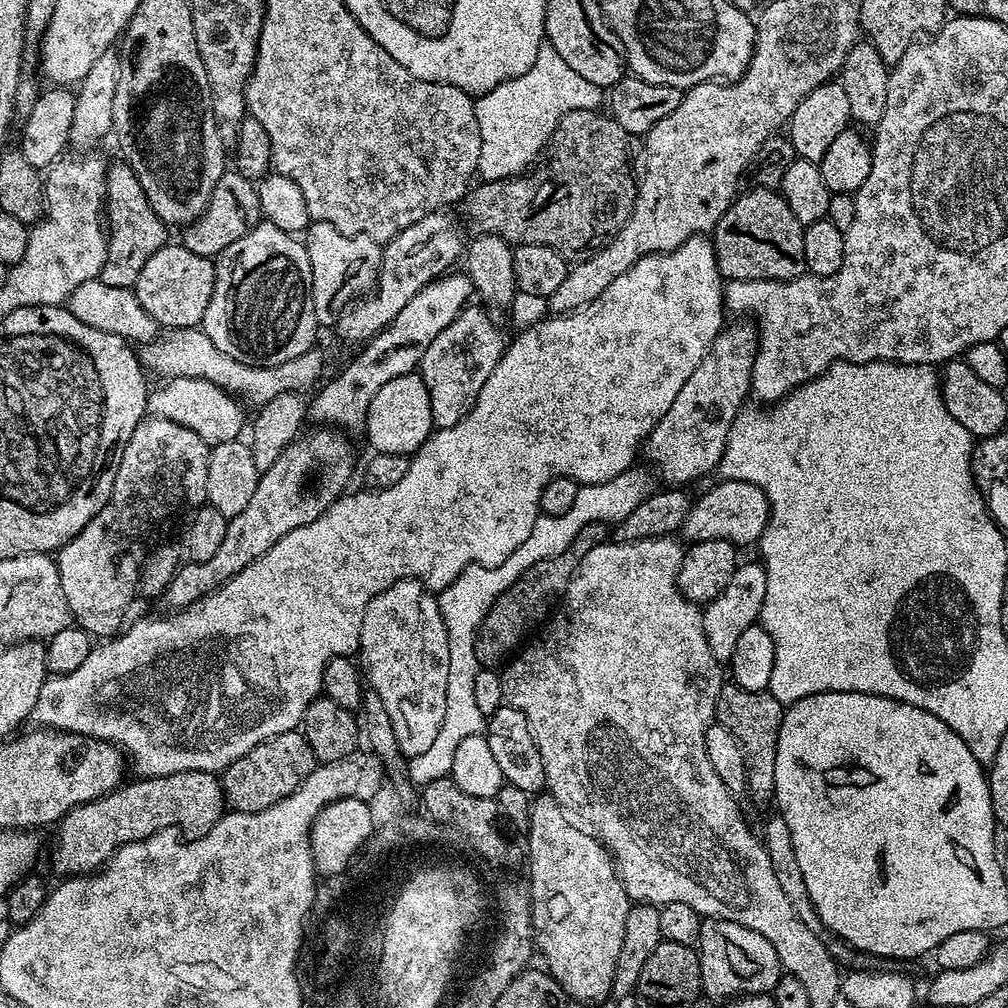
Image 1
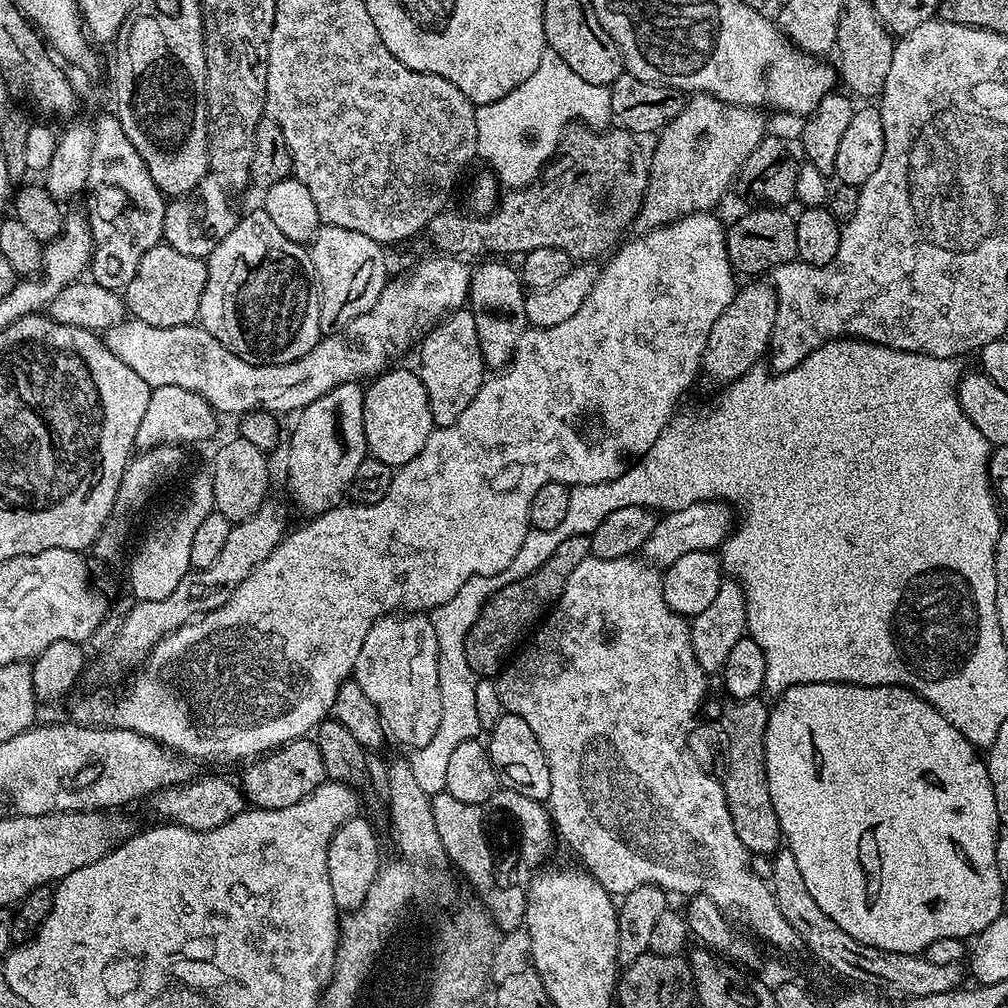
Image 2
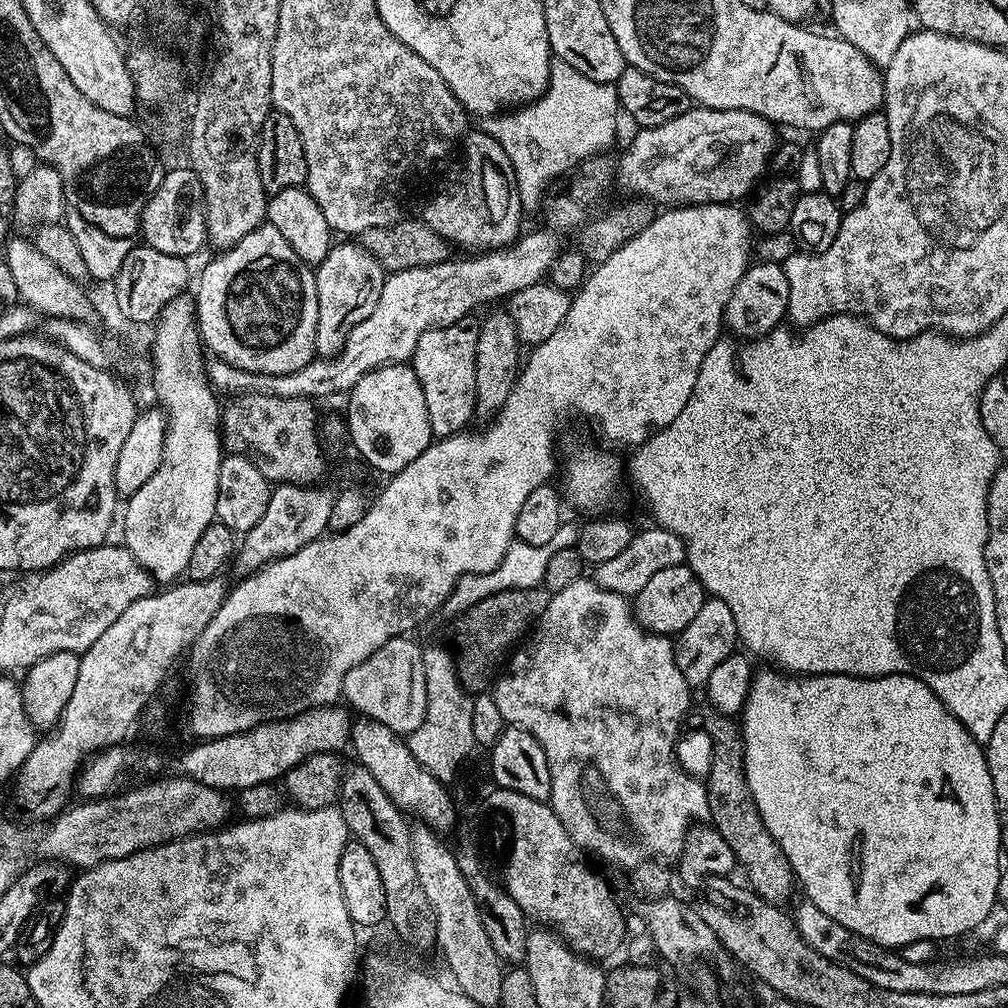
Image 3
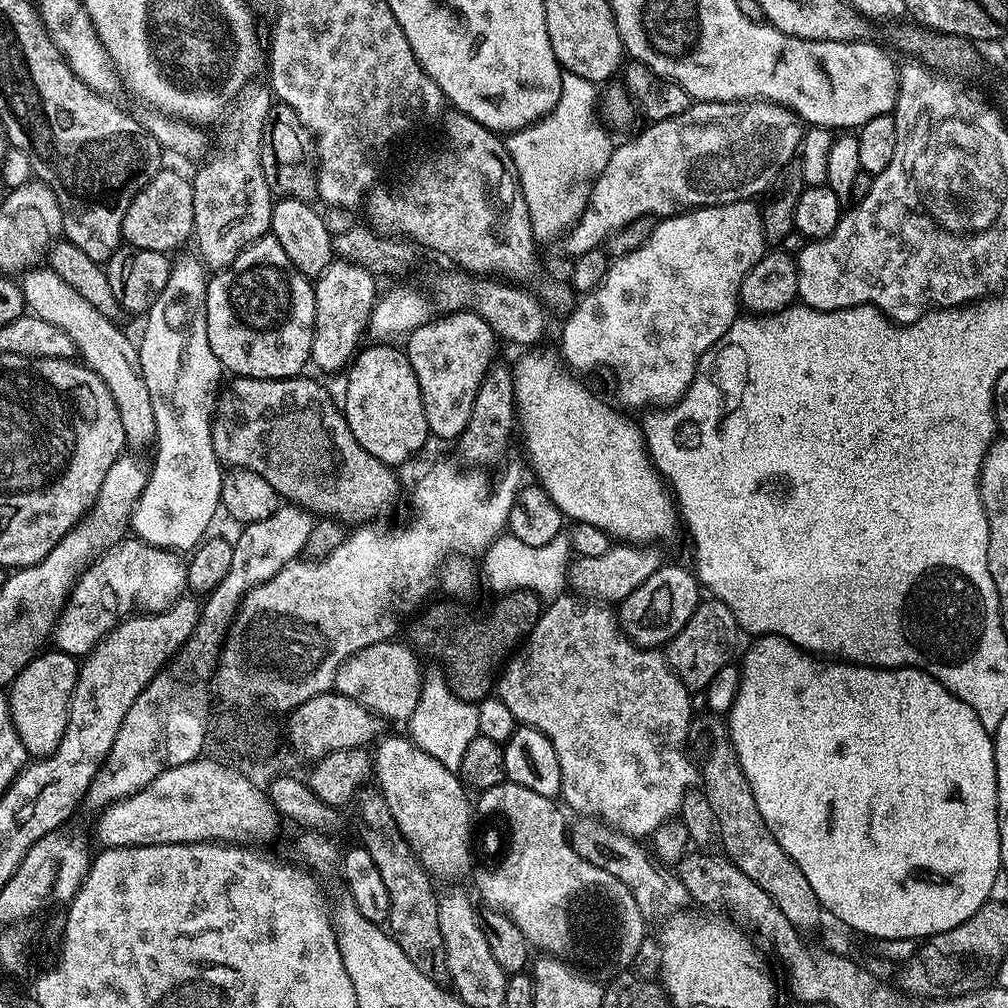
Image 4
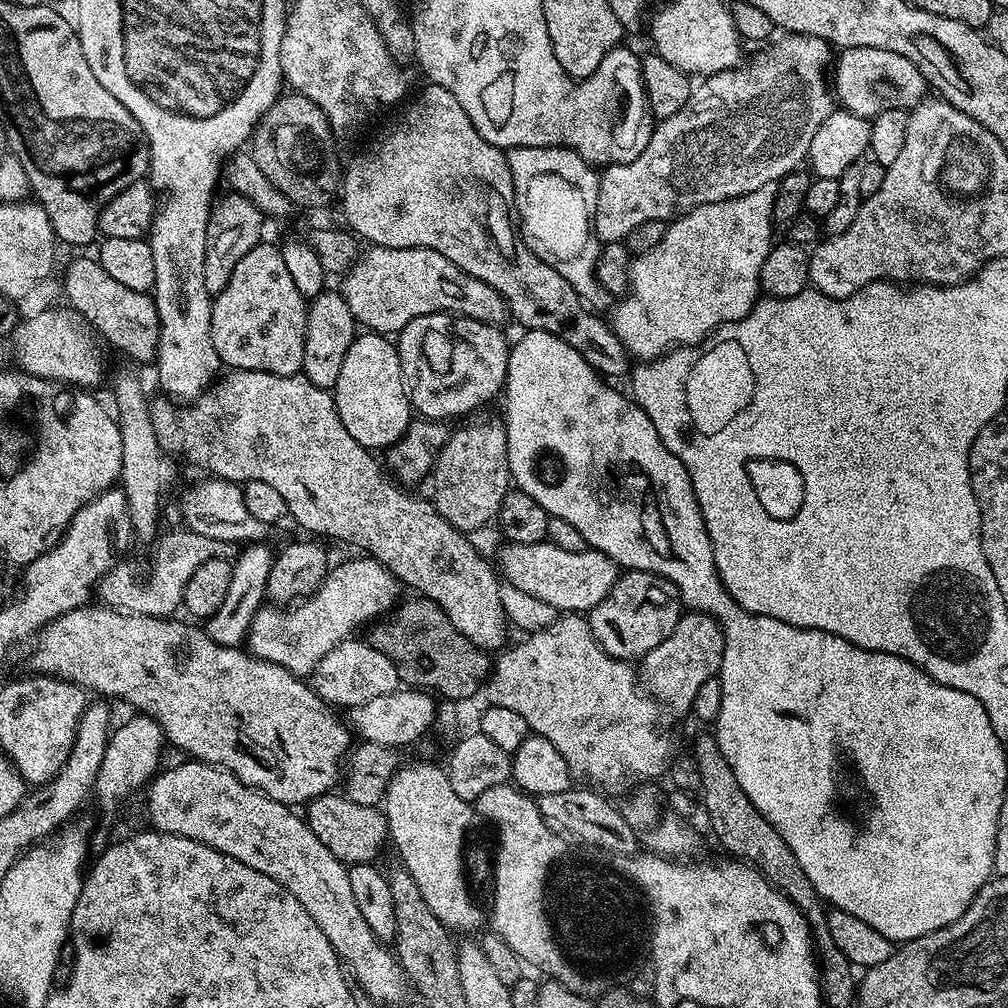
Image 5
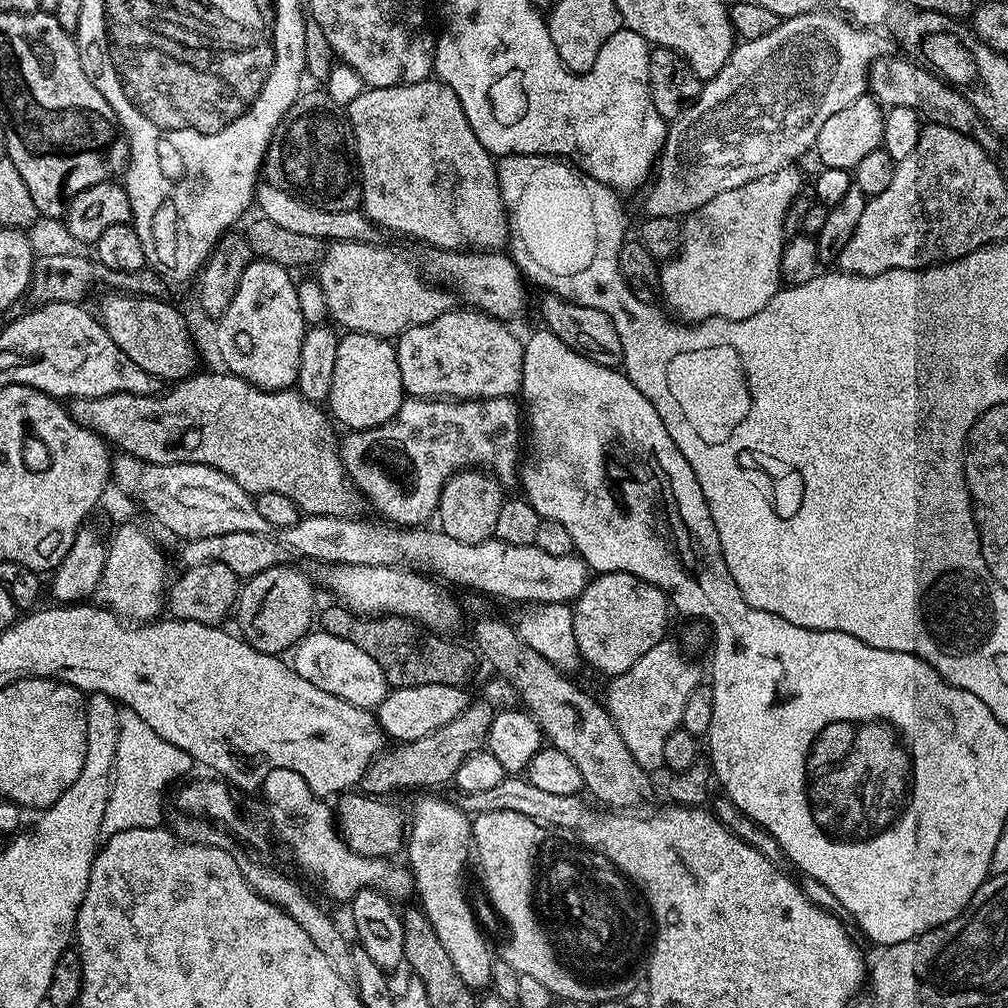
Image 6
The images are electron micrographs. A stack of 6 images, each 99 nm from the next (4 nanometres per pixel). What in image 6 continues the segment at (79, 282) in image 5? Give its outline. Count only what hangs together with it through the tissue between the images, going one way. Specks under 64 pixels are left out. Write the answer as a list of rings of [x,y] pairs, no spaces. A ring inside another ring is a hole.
[[[109,291],[100,300],[98,319],[104,329],[114,338],[118,350],[142,366],[146,374],[160,377],[164,382],[179,382],[185,376],[193,375],[196,364],[196,348],[188,333],[188,324],[180,317],[180,312],[172,304],[151,296],[129,295],[119,291]]]

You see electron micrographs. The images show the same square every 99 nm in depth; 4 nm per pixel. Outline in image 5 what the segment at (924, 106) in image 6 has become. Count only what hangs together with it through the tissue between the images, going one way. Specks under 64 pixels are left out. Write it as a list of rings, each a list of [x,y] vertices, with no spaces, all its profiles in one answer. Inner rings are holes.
[[[845,48],[835,57],[834,96],[839,107],[865,118],[882,114],[882,110],[911,110],[929,95],[930,85],[918,66],[902,54],[873,48]]]

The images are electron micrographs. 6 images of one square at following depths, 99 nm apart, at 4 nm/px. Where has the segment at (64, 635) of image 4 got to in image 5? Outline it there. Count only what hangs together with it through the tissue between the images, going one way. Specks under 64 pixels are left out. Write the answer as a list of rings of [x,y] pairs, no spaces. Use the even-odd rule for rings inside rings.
[[[187,530],[166,532],[155,541],[154,547],[156,549],[152,552],[152,565],[149,568],[141,570],[136,564],[117,562],[100,579],[98,600],[100,596],[99,603],[103,607],[134,616],[171,617],[181,611],[186,582],[190,582],[190,574],[194,574],[194,570],[198,570],[198,566],[202,566],[202,562],[210,562],[211,560],[232,562],[237,557],[236,544],[206,538],[206,534]]]

